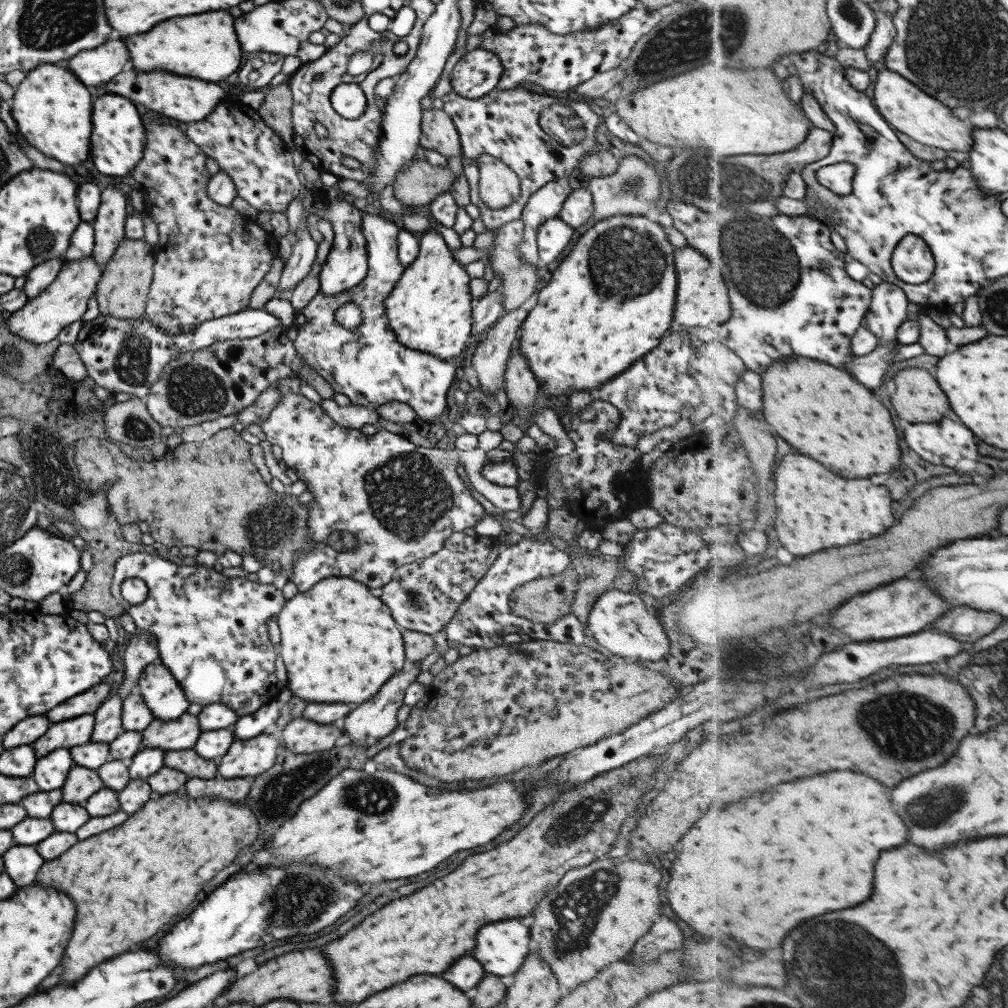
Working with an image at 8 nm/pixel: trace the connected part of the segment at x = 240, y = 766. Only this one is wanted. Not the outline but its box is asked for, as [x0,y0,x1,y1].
[217,734,280,778]

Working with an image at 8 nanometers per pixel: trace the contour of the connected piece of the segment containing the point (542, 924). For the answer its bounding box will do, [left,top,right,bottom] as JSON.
[529,857,661,991]

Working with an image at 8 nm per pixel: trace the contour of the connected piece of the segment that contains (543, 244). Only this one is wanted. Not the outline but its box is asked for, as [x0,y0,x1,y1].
[536,219,573,265]

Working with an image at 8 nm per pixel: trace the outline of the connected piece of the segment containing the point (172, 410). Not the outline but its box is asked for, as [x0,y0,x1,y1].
[145,325,306,428]

